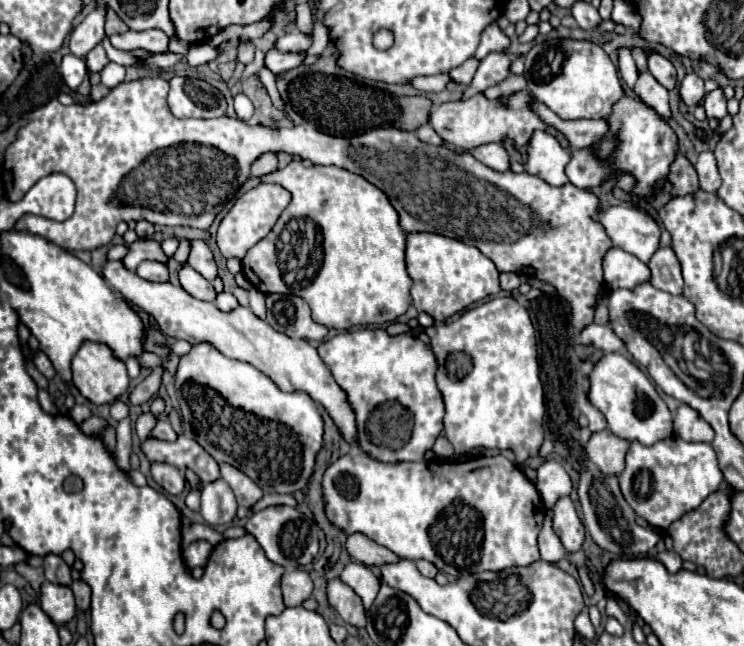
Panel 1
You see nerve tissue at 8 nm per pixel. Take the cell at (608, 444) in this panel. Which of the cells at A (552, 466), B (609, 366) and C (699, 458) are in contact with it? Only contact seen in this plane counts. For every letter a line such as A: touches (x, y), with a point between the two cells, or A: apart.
A: apart
B: touches (618, 435)
C: touches (624, 459)

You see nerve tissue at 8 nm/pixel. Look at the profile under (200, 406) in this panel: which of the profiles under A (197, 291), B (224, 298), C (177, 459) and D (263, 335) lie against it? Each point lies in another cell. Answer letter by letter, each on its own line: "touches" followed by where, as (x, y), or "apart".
A: apart
B: apart
C: touches (203, 448)
D: touches (259, 371)

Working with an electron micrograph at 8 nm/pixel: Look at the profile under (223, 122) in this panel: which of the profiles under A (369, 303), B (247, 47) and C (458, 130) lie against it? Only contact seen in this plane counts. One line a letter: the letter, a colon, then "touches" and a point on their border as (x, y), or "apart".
A: touches (369, 183)
B: apart
C: touches (456, 148)

